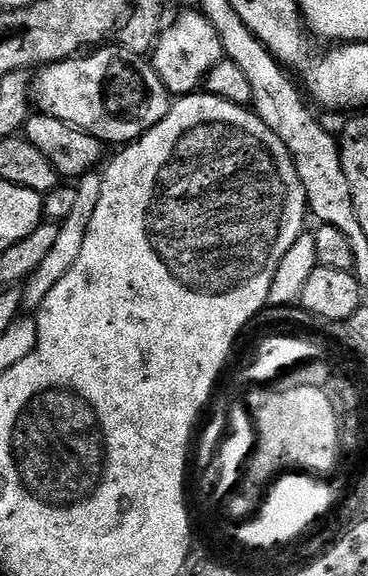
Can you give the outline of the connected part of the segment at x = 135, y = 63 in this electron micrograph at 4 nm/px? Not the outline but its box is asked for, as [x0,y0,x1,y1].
[31,44,171,144]

